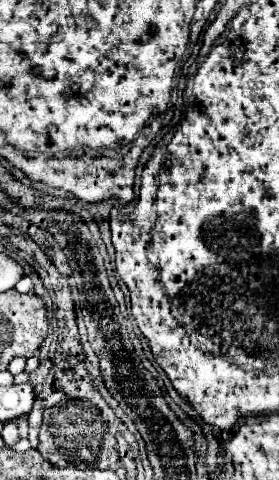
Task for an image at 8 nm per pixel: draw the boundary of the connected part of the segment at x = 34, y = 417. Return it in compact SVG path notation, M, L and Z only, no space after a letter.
M36 400L32 412L28 414L28 426L30 426L28 440L30 440L30 446L32 448L36 448L36 444L38 444L38 430L40 430L40 424L42 424L42 412L44 412L42 400Z

